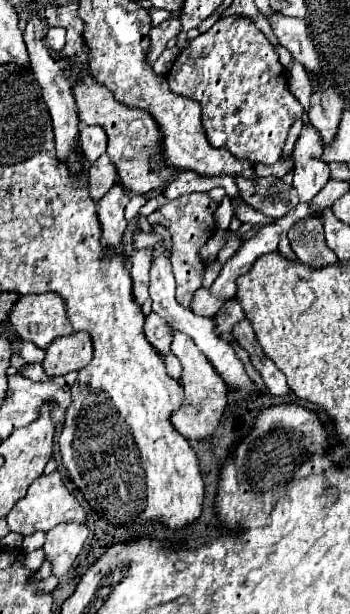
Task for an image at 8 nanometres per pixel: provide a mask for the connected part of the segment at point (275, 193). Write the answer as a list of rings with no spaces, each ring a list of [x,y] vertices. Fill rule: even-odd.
[[[236,177],[234,181],[244,201],[268,217],[278,219],[298,203],[298,193],[294,185],[288,185],[278,177],[264,177],[264,179]]]

